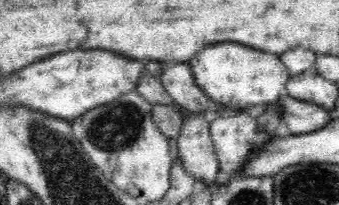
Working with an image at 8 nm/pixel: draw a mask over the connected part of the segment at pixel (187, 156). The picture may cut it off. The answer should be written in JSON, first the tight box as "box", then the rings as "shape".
{"box":[179,114,221,188],"shape":[[[191,114],[187,118],[179,136],[181,166],[195,178],[199,188],[211,188],[217,184],[217,174],[221,170],[211,138],[211,120],[203,118],[203,114]]]}

